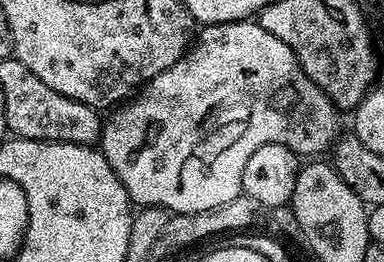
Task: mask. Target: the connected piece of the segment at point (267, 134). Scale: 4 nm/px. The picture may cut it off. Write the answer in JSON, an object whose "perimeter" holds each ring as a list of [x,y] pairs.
{"perimeter":[[[251,18],[201,26],[194,42],[184,52],[181,59],[174,61],[174,65],[170,65],[170,69],[158,73],[158,77],[154,77],[139,88],[135,97],[129,98],[123,105],[117,106],[109,115],[112,116],[109,119],[107,116],[103,120],[98,147],[104,152],[106,161],[110,161],[110,169],[114,169],[114,173],[118,173],[129,199],[137,208],[162,207],[165,211],[178,215],[196,214],[202,213],[203,210],[215,209],[218,205],[225,205],[226,202],[241,195],[244,189],[242,173],[246,173],[246,161],[250,161],[250,157],[254,157],[254,152],[262,149],[262,145],[277,143],[286,145],[297,157],[305,157],[304,155],[320,157],[335,144],[338,132],[341,130],[341,128],[339,129],[339,117],[341,118],[341,116],[338,114],[338,108],[332,104],[330,96],[322,93],[322,89],[318,89],[318,85],[314,85],[314,81],[310,81],[310,77],[306,77],[306,73],[302,69],[298,57],[290,49],[290,45],[282,45],[282,41],[278,41],[278,37],[274,37],[274,33],[266,33],[266,29],[262,29],[262,25]]]}

